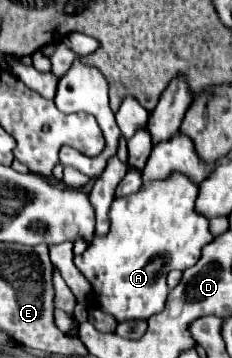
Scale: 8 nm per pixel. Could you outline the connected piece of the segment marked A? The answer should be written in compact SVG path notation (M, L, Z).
M171 173L161 181L147 181L137 193L133 193L133 197L117 197L113 201L111 231L107 233L107 237L95 237L95 241L83 251L83 255L75 255L77 269L93 285L95 301L117 321L149 319L153 313L159 313L169 293L165 283L167 273L171 269L183 271L187 267L193 267L201 257L201 249L215 239L209 231L209 219L195 211L197 193L199 185L181 173Z

